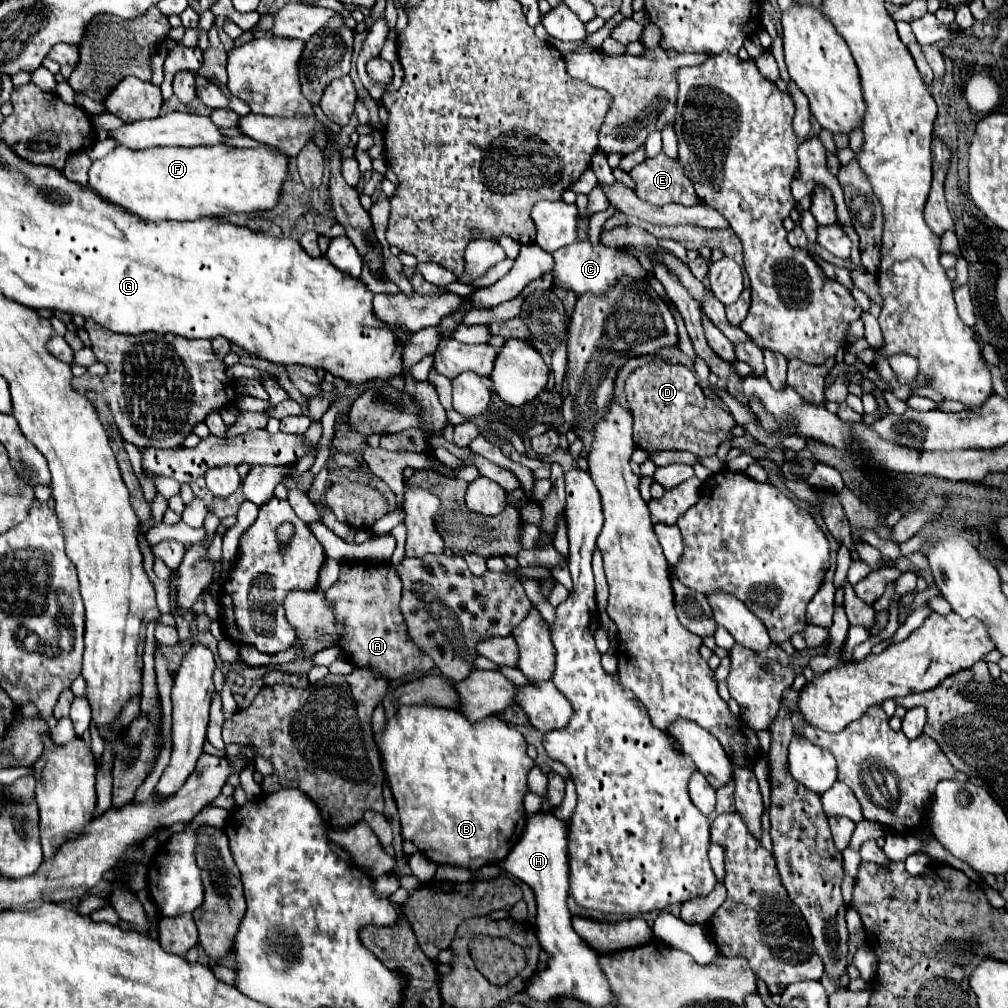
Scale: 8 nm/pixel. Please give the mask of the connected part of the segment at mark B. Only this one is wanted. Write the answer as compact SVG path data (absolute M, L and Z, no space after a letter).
M402 705L386 719L378 747L384 757L388 785L398 803L402 835L420 847L430 861L476 871L484 865L500 863L524 833L526 817L522 799L528 791L526 777L534 767L534 761L526 755L526 739L522 733L496 715L472 723L464 713L454 709Z

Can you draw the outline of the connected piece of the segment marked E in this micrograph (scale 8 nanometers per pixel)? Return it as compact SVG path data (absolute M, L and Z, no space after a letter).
M658 153L652 159L636 165L630 171L630 177L636 185L634 193L650 205L698 205L702 203L696 197L692 181L684 173L684 165L678 159L670 159L666 153Z

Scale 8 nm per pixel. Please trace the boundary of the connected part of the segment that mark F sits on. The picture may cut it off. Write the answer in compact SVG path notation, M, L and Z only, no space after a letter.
M228 145L214 147L148 147L148 149L124 149L116 147L108 157L92 163L88 171L88 185L106 201L124 207L140 219L160 221L196 221L206 215L222 217L230 213L258 213L272 209L280 197L282 181L286 179L288 157L266 147L238 149Z

